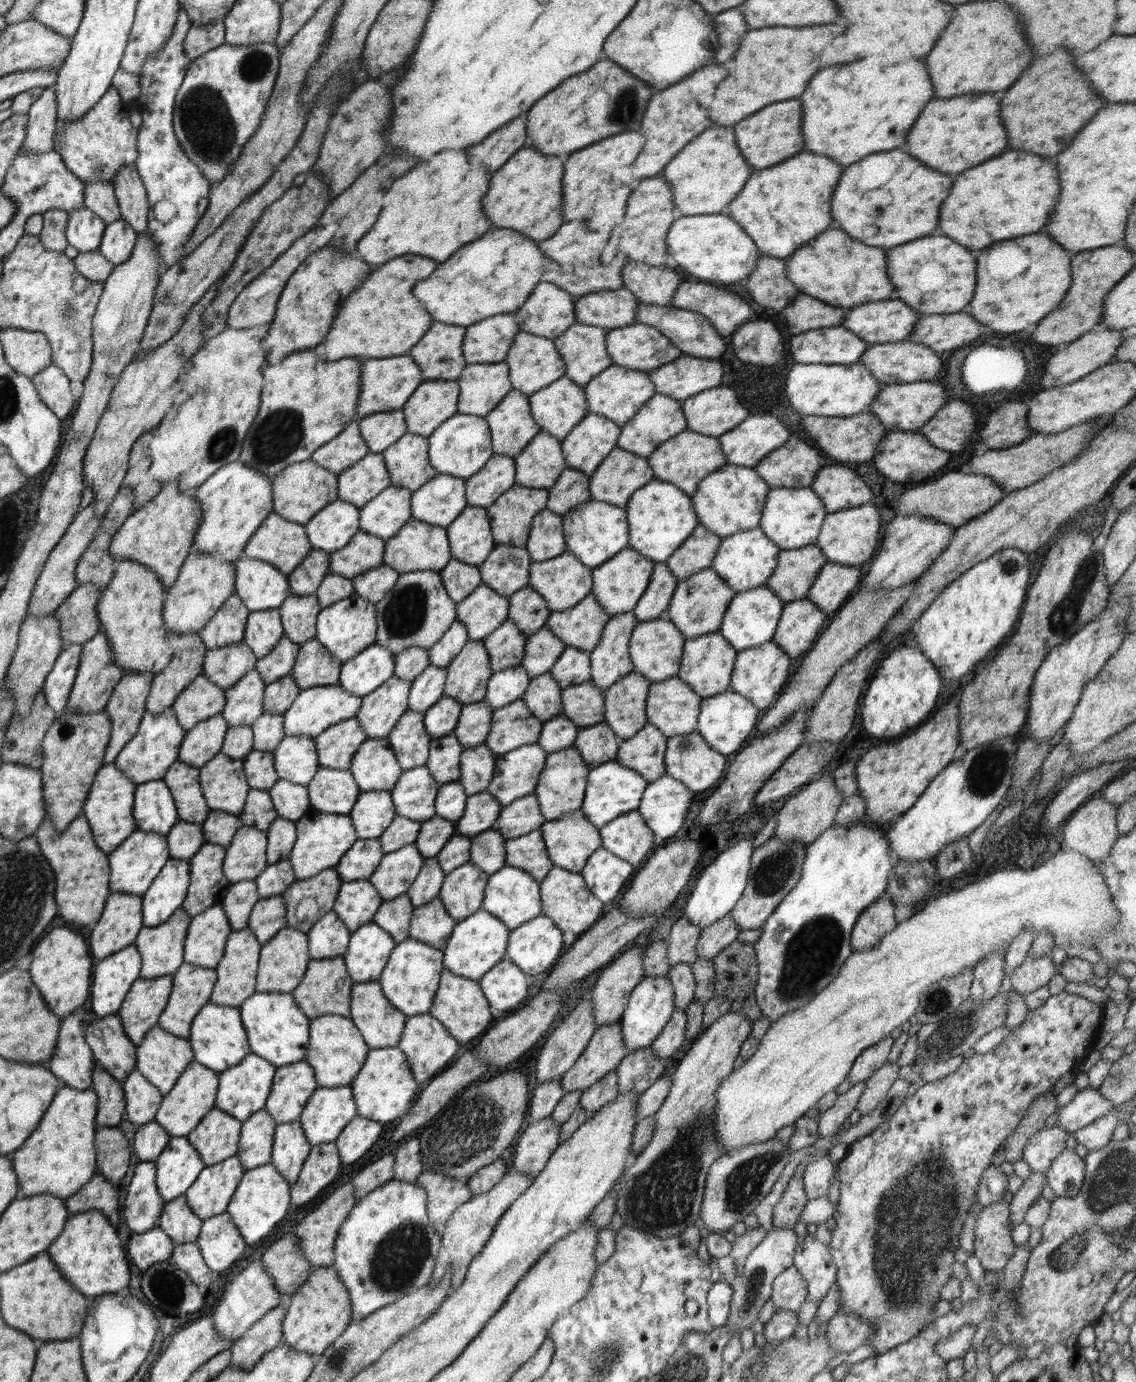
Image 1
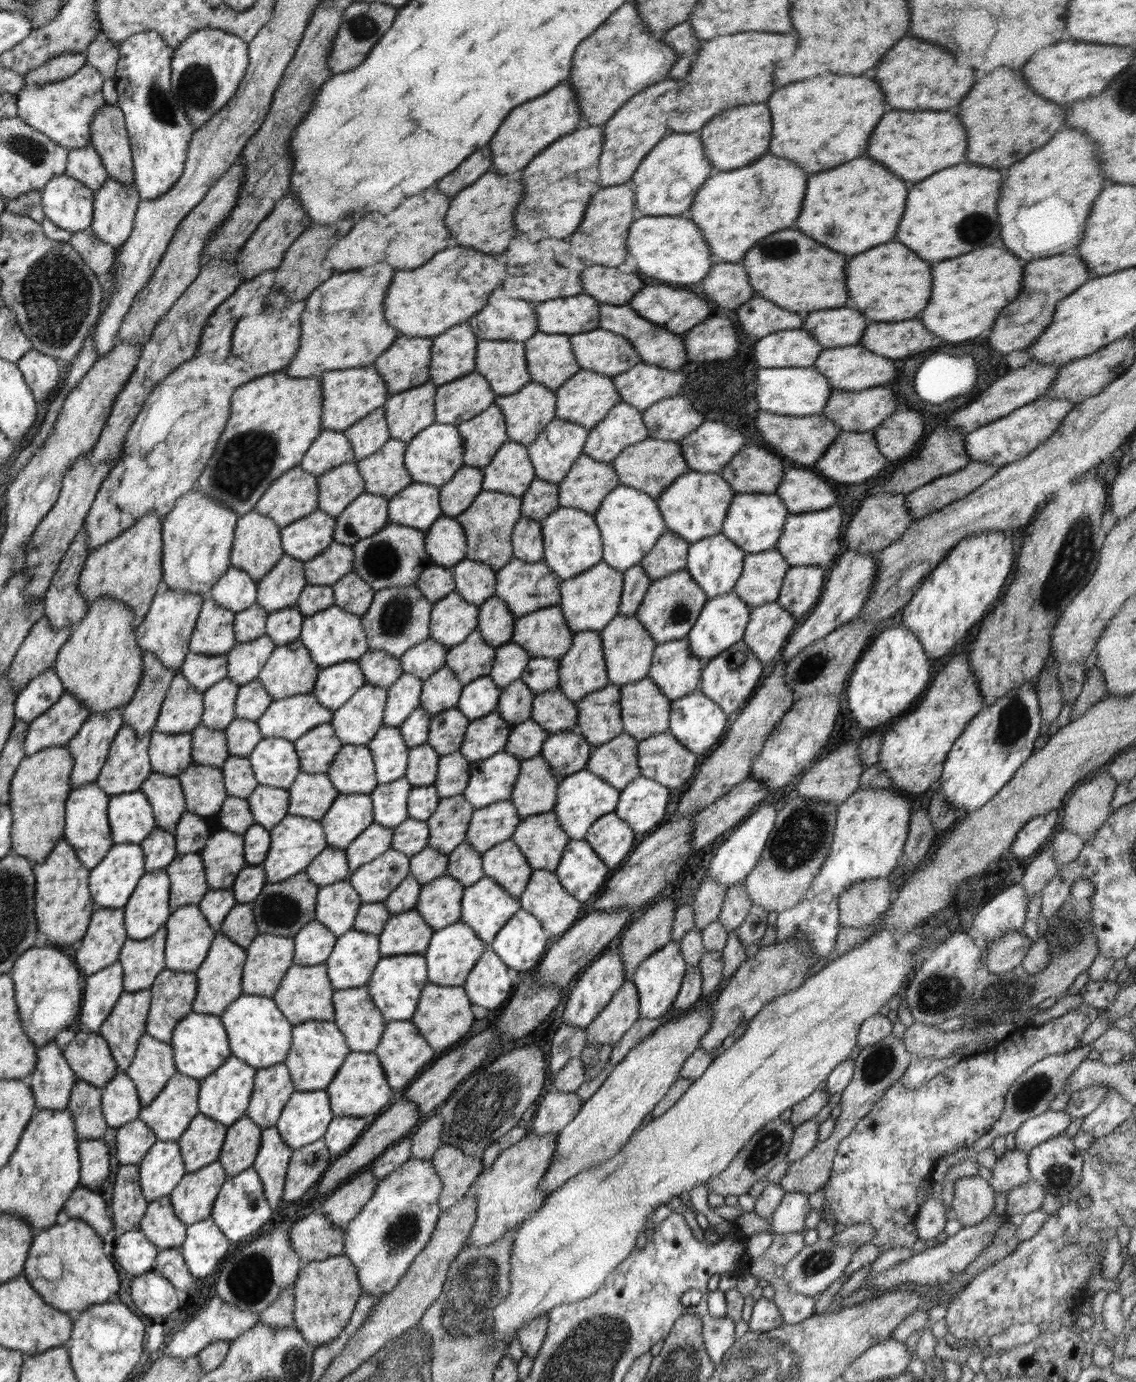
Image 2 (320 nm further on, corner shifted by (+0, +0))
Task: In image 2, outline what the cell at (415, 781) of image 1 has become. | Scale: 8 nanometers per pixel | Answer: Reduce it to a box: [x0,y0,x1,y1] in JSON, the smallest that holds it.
[369,776,412,828]

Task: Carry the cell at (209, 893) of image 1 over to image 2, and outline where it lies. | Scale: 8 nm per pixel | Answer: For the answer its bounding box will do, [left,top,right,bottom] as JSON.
[165,853,209,912]

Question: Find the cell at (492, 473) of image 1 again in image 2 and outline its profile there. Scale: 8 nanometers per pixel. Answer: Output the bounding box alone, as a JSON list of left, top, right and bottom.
[440,465,484,519]

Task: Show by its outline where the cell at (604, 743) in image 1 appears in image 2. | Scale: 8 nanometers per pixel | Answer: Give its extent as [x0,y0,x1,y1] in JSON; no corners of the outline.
[540,730,594,781]

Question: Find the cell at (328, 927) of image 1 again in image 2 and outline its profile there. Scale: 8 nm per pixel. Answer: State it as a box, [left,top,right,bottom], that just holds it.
[294,919,337,967]

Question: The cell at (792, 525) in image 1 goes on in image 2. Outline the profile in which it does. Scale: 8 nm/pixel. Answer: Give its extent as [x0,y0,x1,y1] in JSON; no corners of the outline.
[721,493,790,553]

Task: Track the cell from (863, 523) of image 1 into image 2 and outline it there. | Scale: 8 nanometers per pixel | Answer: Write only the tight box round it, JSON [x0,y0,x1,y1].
[775,505,843,567]

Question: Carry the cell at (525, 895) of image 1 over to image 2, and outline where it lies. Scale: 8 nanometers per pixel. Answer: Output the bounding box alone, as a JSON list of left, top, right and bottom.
[460,877,522,944]

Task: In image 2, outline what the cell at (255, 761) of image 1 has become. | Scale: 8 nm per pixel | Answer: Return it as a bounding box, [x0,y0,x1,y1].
[220,755,259,799]

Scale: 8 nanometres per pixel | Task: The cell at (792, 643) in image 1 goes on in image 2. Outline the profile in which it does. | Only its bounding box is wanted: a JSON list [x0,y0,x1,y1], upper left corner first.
[742,601,798,665]

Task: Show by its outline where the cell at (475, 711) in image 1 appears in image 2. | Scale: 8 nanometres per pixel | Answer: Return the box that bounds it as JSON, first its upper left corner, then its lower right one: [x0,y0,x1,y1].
[427,706,469,756]

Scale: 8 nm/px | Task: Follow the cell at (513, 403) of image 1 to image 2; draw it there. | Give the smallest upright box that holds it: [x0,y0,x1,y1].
[457,402,507,467]

